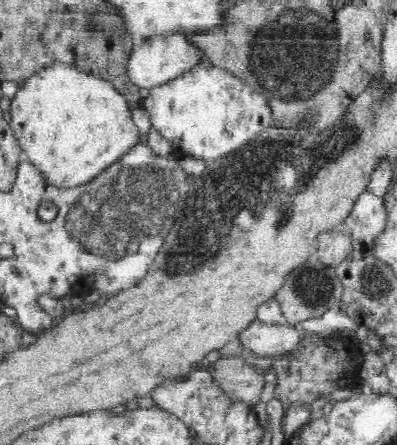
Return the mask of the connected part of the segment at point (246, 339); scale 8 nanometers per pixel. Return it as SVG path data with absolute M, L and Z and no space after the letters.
M256 319L240 334L239 340L243 348L262 357L277 359L282 355L291 354L301 345L302 334L296 326L284 321L277 324L266 324Z

